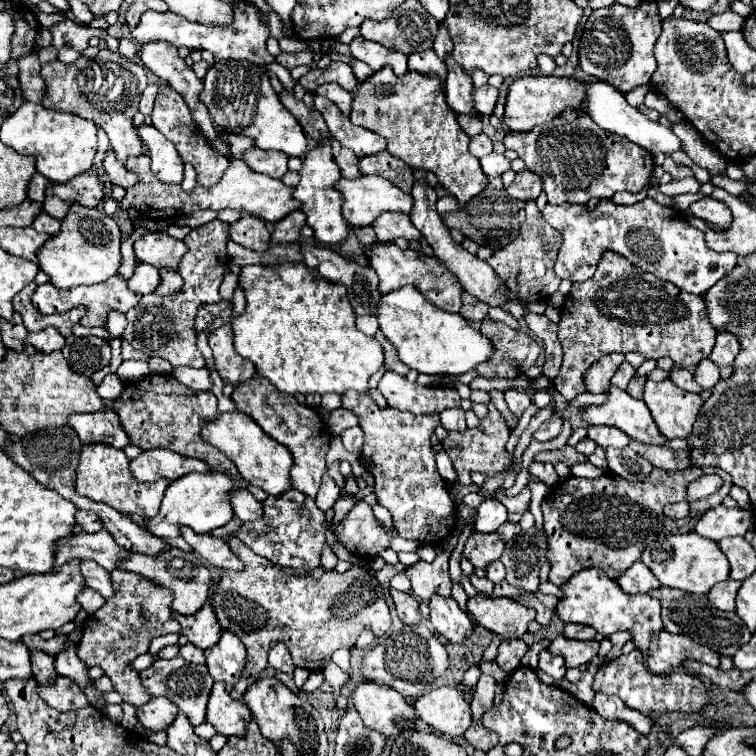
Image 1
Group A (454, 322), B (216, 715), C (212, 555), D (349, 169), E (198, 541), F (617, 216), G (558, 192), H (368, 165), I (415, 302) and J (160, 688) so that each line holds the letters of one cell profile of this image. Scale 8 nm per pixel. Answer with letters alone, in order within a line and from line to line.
A I
B
C E
D
F
G
H
J

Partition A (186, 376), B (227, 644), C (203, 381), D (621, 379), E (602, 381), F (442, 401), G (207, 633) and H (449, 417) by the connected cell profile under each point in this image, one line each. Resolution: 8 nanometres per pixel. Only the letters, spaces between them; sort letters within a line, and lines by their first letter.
A C
B
D
E
F
G
H

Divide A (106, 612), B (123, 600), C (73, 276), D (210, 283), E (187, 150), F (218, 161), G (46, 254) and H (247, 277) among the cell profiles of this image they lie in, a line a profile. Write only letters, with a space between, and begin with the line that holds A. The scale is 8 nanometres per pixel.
A B
C G
D
E F
H

